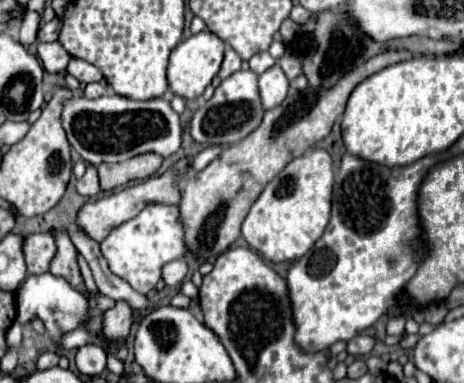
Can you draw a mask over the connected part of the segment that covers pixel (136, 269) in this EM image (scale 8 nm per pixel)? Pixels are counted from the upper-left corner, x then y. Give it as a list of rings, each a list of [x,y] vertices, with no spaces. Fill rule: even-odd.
[[[147,204],[135,218],[117,226],[103,242],[101,254],[105,256],[111,272],[131,284],[141,294],[147,294],[161,278],[161,268],[181,258],[187,252],[185,232],[179,220],[179,206],[175,204]]]

